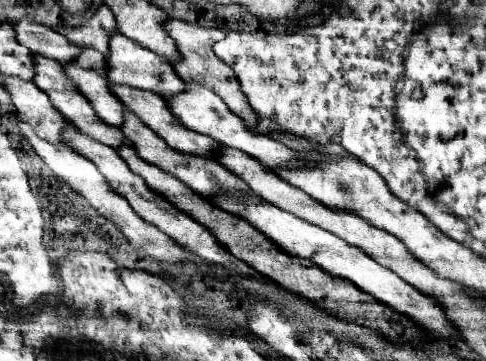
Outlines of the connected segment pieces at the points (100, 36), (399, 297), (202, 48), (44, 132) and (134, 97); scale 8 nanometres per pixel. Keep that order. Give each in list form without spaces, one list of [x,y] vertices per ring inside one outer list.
[[[99,4],[99,8],[93,12],[93,16],[87,20],[87,24],[73,28],[73,30],[57,28],[57,32],[63,34],[67,40],[71,40],[71,44],[75,44],[75,46],[97,48],[101,54],[105,54],[107,42],[109,42],[109,32],[117,32],[117,26],[115,26],[113,12],[105,4]]]
[[[225,190],[221,194],[215,194],[211,198],[207,198],[213,206],[243,218],[245,222],[249,222],[251,226],[255,226],[259,232],[263,232],[273,244],[277,244],[285,254],[293,256],[293,258],[303,258],[303,260],[311,260],[313,264],[317,264],[321,270],[325,270],[331,276],[343,278],[353,282],[359,290],[363,290],[365,294],[371,294],[375,300],[391,306],[393,310],[411,316],[413,320],[417,320],[419,324],[423,324],[425,328],[441,334],[441,336],[451,336],[455,334],[453,326],[449,324],[449,320],[445,320],[445,312],[441,308],[441,304],[431,302],[429,296],[423,296],[419,290],[415,290],[411,284],[407,284],[405,280],[401,280],[397,274],[389,272],[387,268],[381,268],[373,258],[369,258],[365,252],[361,252],[359,248],[347,244],[345,240],[333,236],[327,230],[321,230],[305,220],[297,220],[297,216],[283,212],[279,208],[275,208],[273,204],[265,202],[263,198],[249,194],[249,192],[241,192],[241,190]]]
[[[167,18],[163,22],[163,28],[165,32],[175,40],[177,44],[177,52],[179,52],[179,58],[173,62],[173,68],[177,72],[177,76],[185,82],[197,82],[197,84],[205,84],[207,88],[213,88],[213,92],[217,92],[217,96],[221,96],[221,100],[225,100],[225,104],[239,116],[243,118],[247,124],[253,124],[253,120],[257,120],[257,114],[253,112],[253,108],[249,106],[245,94],[241,92],[239,88],[239,82],[235,78],[235,72],[223,62],[219,60],[211,46],[225,38],[225,30],[221,28],[203,28],[203,26],[197,26],[197,24],[189,24],[185,20],[179,20],[179,18]]]
[[[3,76],[3,86],[17,108],[17,116],[29,120],[37,136],[43,136],[43,140],[63,142],[59,130],[61,124],[65,124],[65,118],[49,104],[45,92],[41,92],[31,80],[21,80],[19,76]]]
[[[109,84],[111,92],[125,104],[125,108],[129,108],[133,114],[139,116],[139,120],[143,124],[149,124],[149,128],[153,128],[153,132],[157,132],[171,148],[177,148],[179,152],[185,152],[185,154],[199,154],[199,156],[209,156],[209,148],[213,148],[215,140],[209,138],[209,136],[203,136],[203,134],[197,134],[193,130],[187,130],[171,112],[169,108],[165,108],[165,102],[161,100],[159,94],[155,92],[147,92],[147,90],[139,90],[139,88],[131,88],[131,86],[125,86],[125,84]]]

